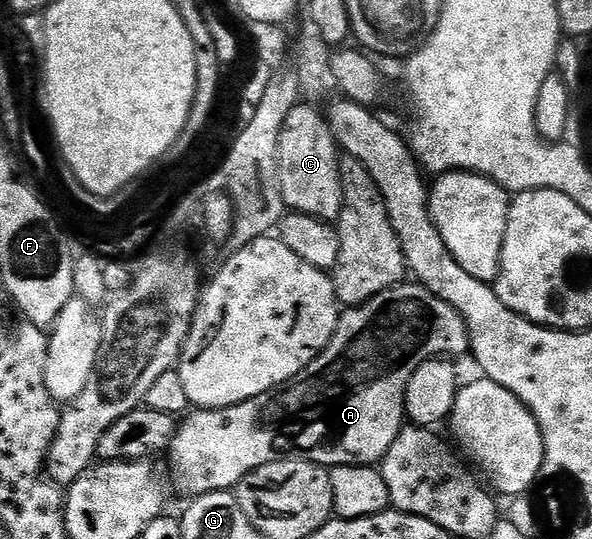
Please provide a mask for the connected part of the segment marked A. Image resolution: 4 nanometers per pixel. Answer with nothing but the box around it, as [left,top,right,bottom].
[169,281,471,497]

